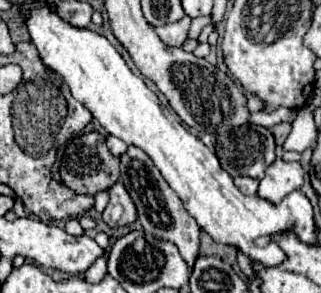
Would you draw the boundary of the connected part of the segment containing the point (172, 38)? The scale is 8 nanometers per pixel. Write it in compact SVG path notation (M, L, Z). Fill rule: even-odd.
M184 16L182 20L174 22L174 24L168 24L168 26L158 26L154 28L156 34L160 36L160 40L168 46L182 46L184 40L188 38L188 28L190 28L190 20L188 16Z

